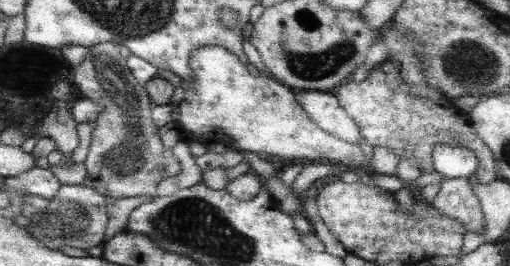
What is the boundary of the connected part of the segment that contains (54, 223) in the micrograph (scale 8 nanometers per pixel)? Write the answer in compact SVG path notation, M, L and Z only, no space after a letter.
M84 184L61 185L53 198L48 198L45 210L34 214L30 220L34 227L28 227L28 233L39 242L45 242L43 246L51 250L63 246L88 250L93 246L101 245L105 238L108 221L105 195Z

